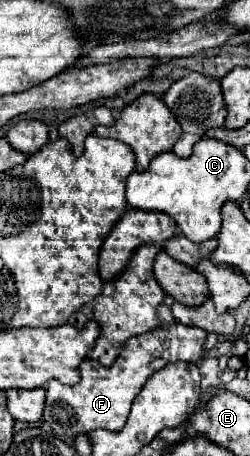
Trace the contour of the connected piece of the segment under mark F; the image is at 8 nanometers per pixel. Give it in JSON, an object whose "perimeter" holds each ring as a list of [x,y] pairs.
{"perimeter":[[[165,303],[157,307],[157,317],[159,317],[159,325],[155,329],[125,341],[121,355],[113,361],[111,367],[103,367],[97,361],[85,359],[79,365],[81,379],[77,385],[63,385],[55,379],[47,383],[47,401],[45,401],[43,419],[51,425],[51,429],[59,437],[73,439],[77,433],[89,433],[95,429],[107,429],[107,431],[123,429],[131,411],[131,403],[151,373],[155,373],[167,363],[175,363],[175,361],[199,363],[203,359],[205,355],[203,347],[207,339],[205,329],[179,323],[173,317],[171,307],[167,307]]]}

